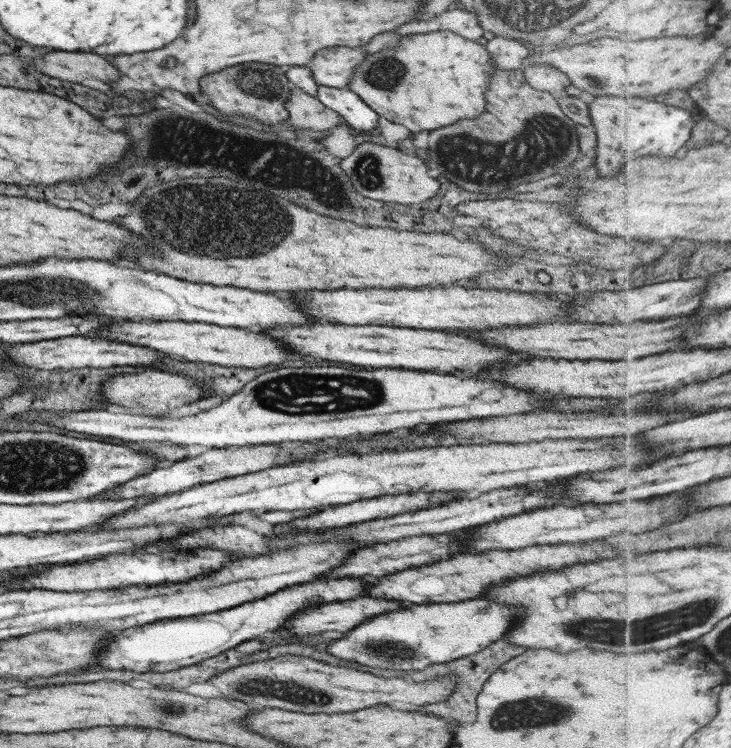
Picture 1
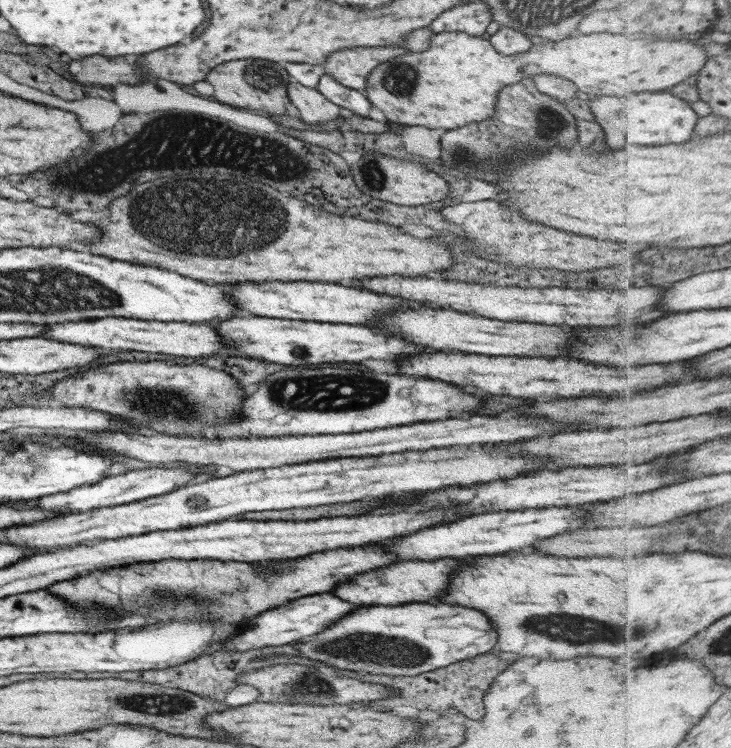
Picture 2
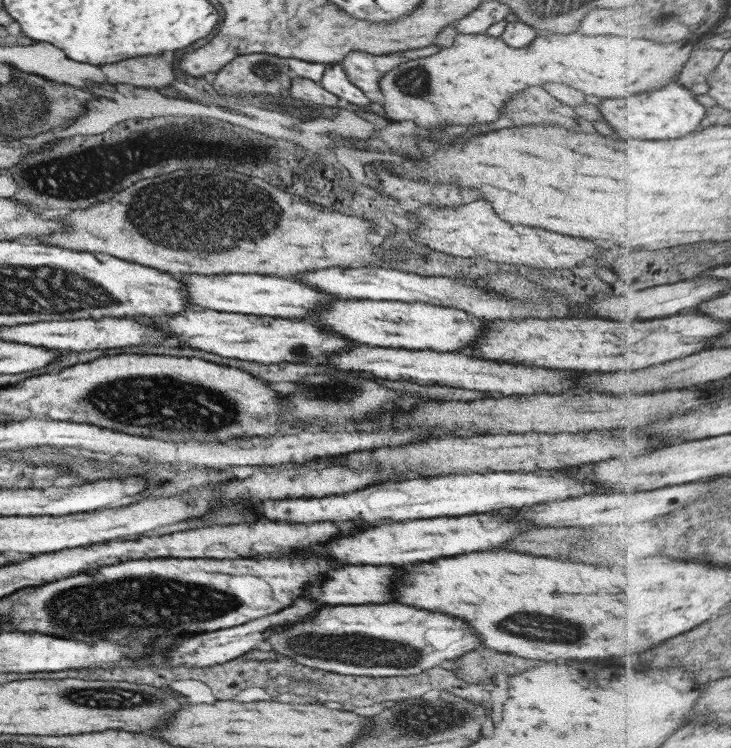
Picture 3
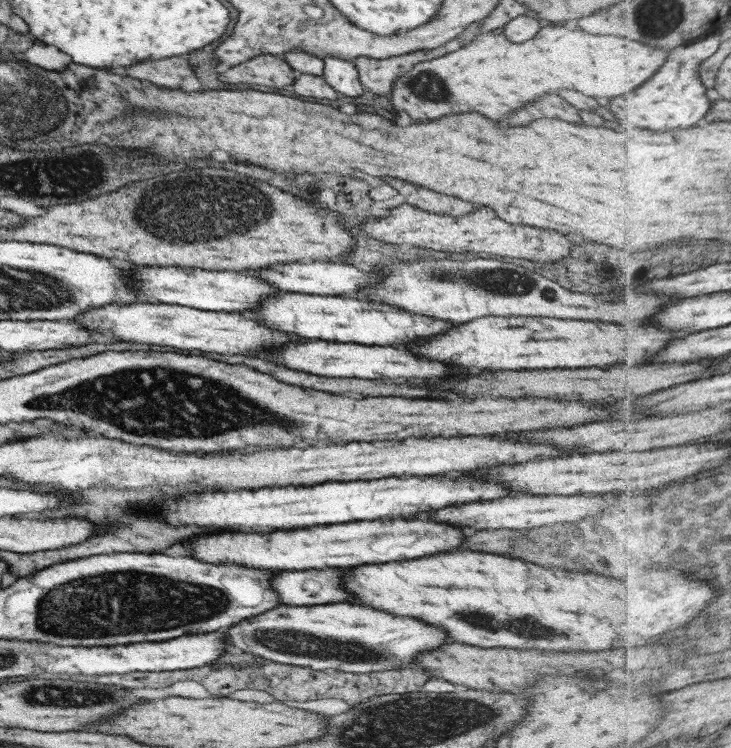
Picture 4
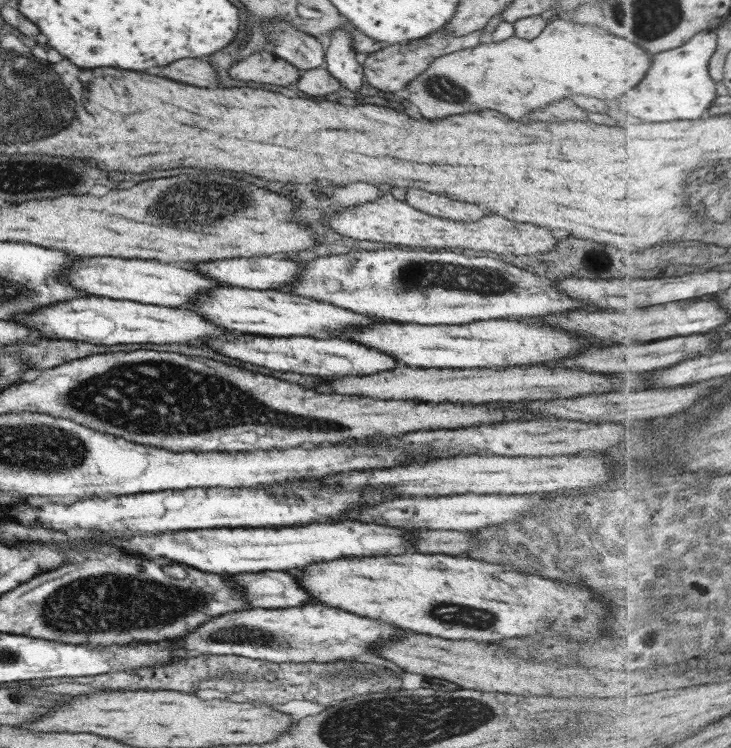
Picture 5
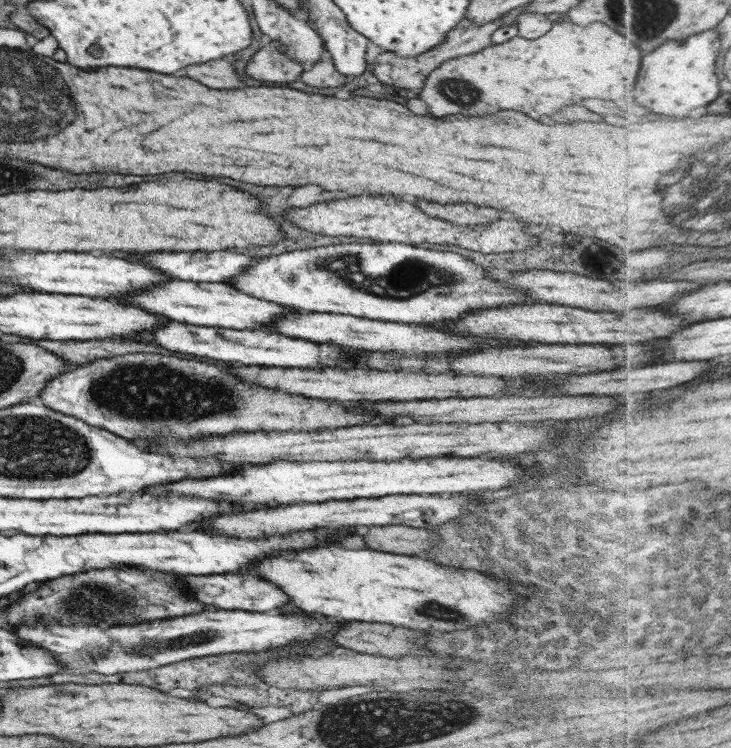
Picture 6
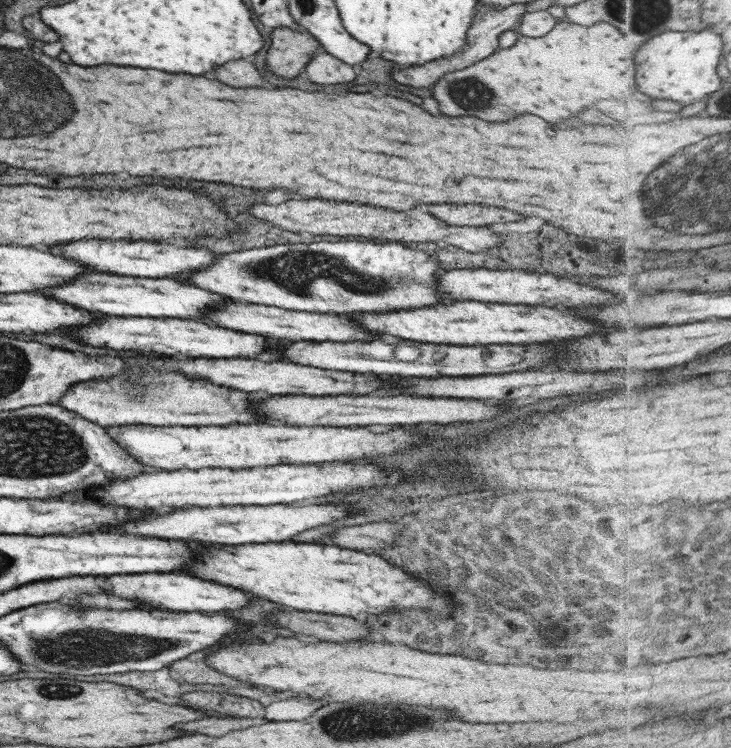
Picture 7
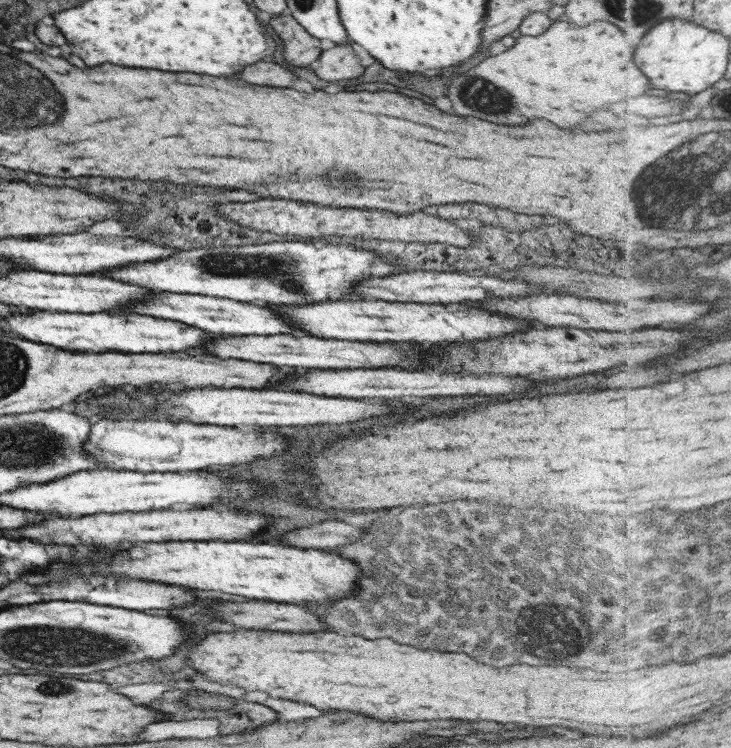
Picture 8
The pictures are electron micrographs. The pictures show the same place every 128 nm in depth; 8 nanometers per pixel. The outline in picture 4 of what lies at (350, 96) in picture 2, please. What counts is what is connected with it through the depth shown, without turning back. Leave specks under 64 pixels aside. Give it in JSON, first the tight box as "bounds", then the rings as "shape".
{"bounds":[322,56,365,98],"shape":[[[327,56],[323,61],[325,65],[322,75],[334,90],[352,98],[362,96],[365,88],[354,63],[335,56]]]}

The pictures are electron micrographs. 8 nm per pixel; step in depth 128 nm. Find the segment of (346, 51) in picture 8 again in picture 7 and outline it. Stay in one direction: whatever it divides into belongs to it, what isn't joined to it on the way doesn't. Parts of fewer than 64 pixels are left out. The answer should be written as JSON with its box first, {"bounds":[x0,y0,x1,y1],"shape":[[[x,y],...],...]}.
{"bounds":[306,52,356,84],"shape":[[[327,52],[311,58],[306,65],[306,74],[316,84],[342,84],[356,78],[352,66]]]}

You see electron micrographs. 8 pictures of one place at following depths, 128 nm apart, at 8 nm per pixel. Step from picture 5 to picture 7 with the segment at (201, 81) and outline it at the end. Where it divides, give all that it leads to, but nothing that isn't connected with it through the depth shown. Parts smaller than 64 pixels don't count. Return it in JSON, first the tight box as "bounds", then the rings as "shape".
{"bounds":[212,60,268,88],"shape":[[[236,60],[236,62],[228,62],[228,64],[220,66],[220,70],[212,72],[212,78],[220,80],[228,86],[242,86],[242,88],[268,84],[264,74],[260,74],[260,70],[246,60]]]}

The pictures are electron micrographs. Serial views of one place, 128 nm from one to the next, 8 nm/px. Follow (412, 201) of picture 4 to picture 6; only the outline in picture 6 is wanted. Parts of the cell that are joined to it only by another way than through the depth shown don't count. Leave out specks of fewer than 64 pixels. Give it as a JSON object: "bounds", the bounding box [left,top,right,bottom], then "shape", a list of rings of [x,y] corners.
{"bounds":[414,202,500,226],"shape":[[[414,202],[419,210],[434,218],[461,226],[471,226],[494,222],[500,218],[498,210],[480,208],[474,204],[436,204],[436,202]]]}

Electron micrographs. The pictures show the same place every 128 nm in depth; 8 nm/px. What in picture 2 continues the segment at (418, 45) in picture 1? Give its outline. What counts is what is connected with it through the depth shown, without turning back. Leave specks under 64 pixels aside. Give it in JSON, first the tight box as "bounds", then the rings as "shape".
{"bounds":[364,32,709,130],"shape":[[[440,32],[432,37],[432,45],[426,52],[410,54],[410,56],[396,56],[394,60],[383,62],[367,76],[367,87],[364,92],[366,98],[378,106],[384,116],[398,124],[408,126],[426,126],[430,130],[436,128],[460,128],[470,122],[486,120],[494,114],[496,94],[508,86],[516,84],[537,74],[553,74],[560,78],[572,80],[578,90],[596,94],[596,96],[624,96],[636,92],[662,92],[680,82],[688,80],[690,76],[702,72],[709,61],[707,47],[696,46],[692,42],[646,42],[638,38],[622,38],[618,34],[592,34],[592,38],[566,38],[560,42],[535,40],[533,45],[523,53],[505,55],[492,46],[489,40],[479,36],[472,36],[465,32]]]}

